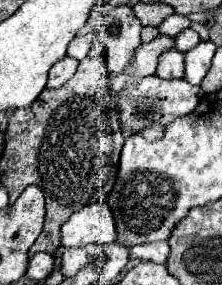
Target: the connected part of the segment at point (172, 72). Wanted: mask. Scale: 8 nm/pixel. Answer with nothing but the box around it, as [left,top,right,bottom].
[156,48,184,78]

